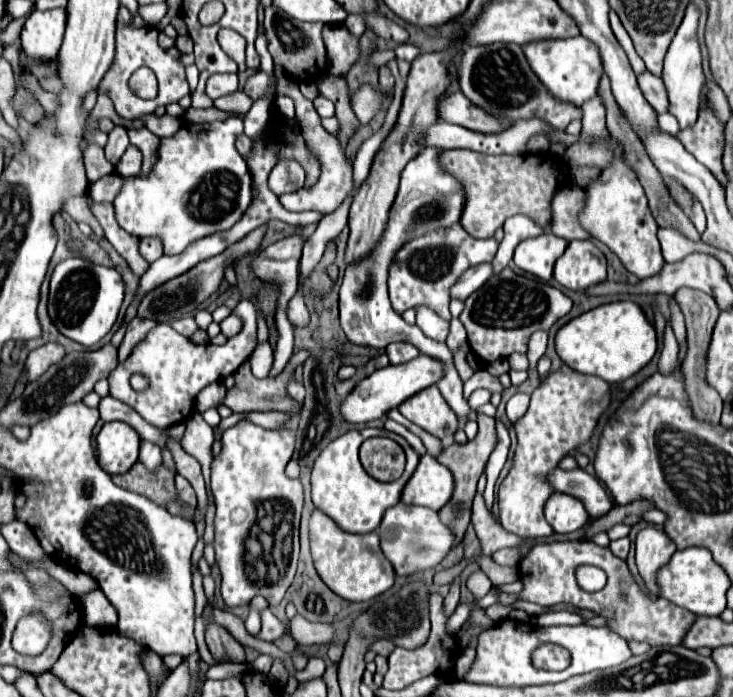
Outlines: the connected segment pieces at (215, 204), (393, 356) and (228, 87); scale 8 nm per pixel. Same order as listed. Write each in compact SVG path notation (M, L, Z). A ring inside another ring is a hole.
M228 118L224 122L210 124L184 124L178 134L170 138L162 138L158 150L156 168L148 178L128 178L124 188L114 200L116 220L118 224L138 236L160 236L164 242L166 254L180 254L192 242L232 228L246 212L252 202L252 178L244 158L236 150L236 138L244 132L242 118Z
M394 342L386 348L386 354L390 358L390 364L404 364L404 362L414 360L420 352L408 342Z
M216 74L208 78L208 84L206 84L206 94L212 100L234 94L236 90L238 90L238 74Z

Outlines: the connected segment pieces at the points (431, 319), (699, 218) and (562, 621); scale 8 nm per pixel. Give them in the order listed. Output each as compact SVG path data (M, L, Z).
M422 304L422 306L416 306L416 322L428 338L436 342L446 342L450 332L450 320L440 318L432 308Z
M694 198L694 204L692 204L692 212L690 212L690 220L694 222L696 230L702 234L704 228L706 228L706 214L704 214L704 208L700 204L698 198Z
M566 611L550 612L536 617L539 626L577 625L584 623L582 616Z

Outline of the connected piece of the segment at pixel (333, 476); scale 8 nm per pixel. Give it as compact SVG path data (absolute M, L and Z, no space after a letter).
M380 428L350 430L350 432L342 434L340 438L336 438L332 444L328 444L328 448L324 448L324 452L320 452L320 456L316 458L316 464L312 468L312 502L314 502L314 506L320 512L324 512L326 516L330 516L342 530L354 532L354 534L374 532L380 526L386 508L396 506L400 502L404 486L406 486L408 478L412 478L412 472L416 470L416 466L420 462L420 456L412 450L412 446L408 446L408 448L404 448L406 456L408 456L408 464L406 464L406 472L400 480L396 480L396 482L372 480L372 476L368 476L364 472L364 468L358 460L360 444L372 436L388 436L392 440L400 440L398 434L392 434L392 432L380 430Z

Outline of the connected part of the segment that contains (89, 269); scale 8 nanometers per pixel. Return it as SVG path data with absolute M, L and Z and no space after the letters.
M68 258L60 262L50 278L48 314L54 326L70 340L82 346L98 344L114 326L124 300L124 280L114 268L92 264L84 258Z

